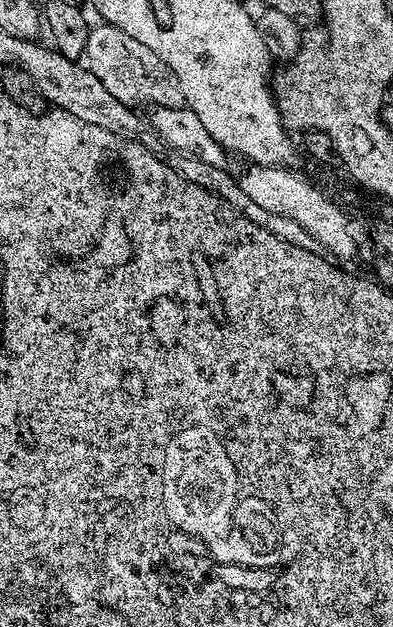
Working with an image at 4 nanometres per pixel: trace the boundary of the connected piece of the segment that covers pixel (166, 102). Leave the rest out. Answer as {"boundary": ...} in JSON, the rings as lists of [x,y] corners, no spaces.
{"boundary":[[[98,24],[91,29],[88,36],[88,48],[84,55],[84,64],[116,96],[116,100],[126,103],[127,106],[143,108],[157,108],[160,106],[172,106],[175,108],[183,105],[182,93],[178,82],[174,79],[174,73],[152,52],[152,48],[144,48],[140,40],[132,40],[128,32],[120,32],[120,28]]]}

